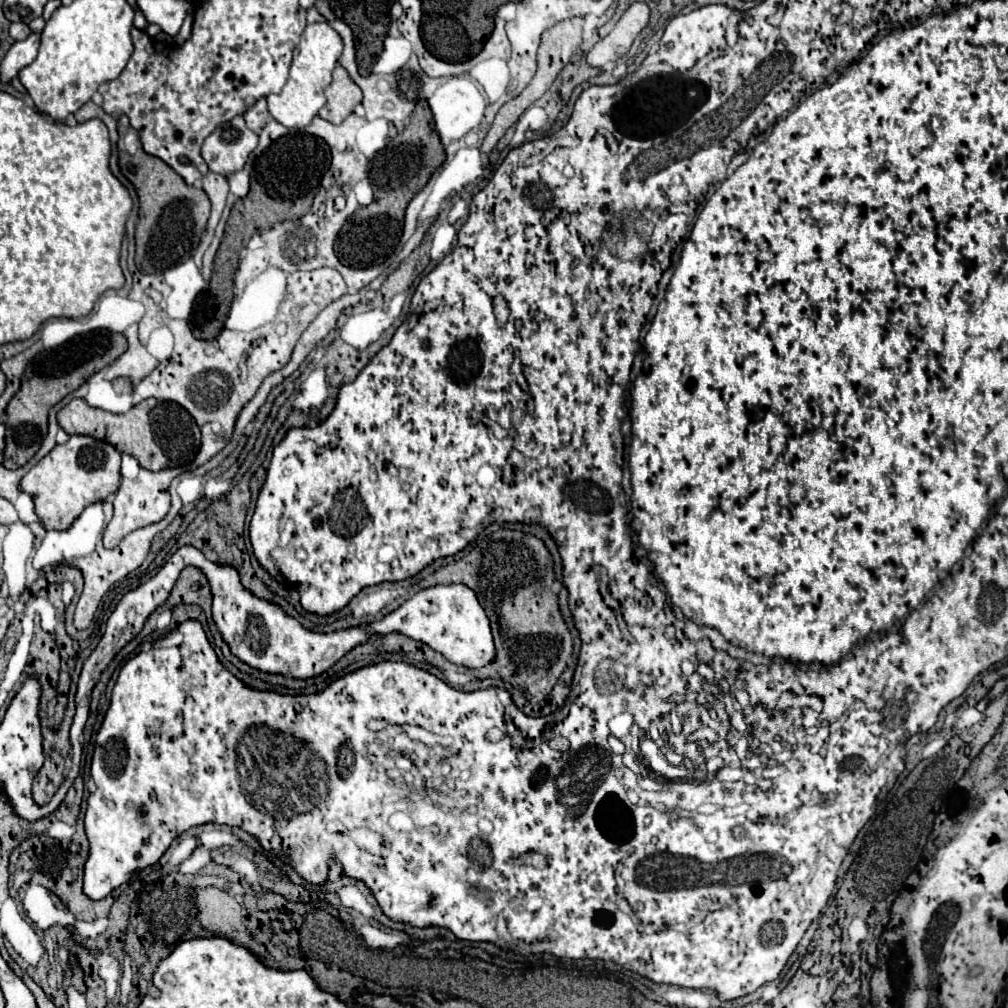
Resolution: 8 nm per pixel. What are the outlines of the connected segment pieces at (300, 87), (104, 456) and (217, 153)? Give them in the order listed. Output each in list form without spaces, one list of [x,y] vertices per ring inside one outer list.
[[[316,22],[308,24],[300,44],[294,50],[294,60],[290,66],[290,76],[286,86],[280,94],[270,94],[268,100],[268,112],[286,128],[306,128],[312,118],[318,114],[318,110],[326,104],[324,88],[332,82],[332,70],[338,64],[338,58],[342,54],[342,38],[338,32],[334,32],[328,24]]]
[[[70,436],[66,444],[58,444],[48,456],[44,456],[20,482],[22,490],[34,498],[36,514],[46,530],[68,530],[70,524],[84,512],[86,506],[104,502],[106,496],[114,494],[120,486],[120,452],[108,442],[96,440],[92,436]]]
[[[242,116],[220,124],[202,144],[202,158],[216,174],[232,174],[244,168],[250,152],[258,146],[258,134],[246,128]]]

